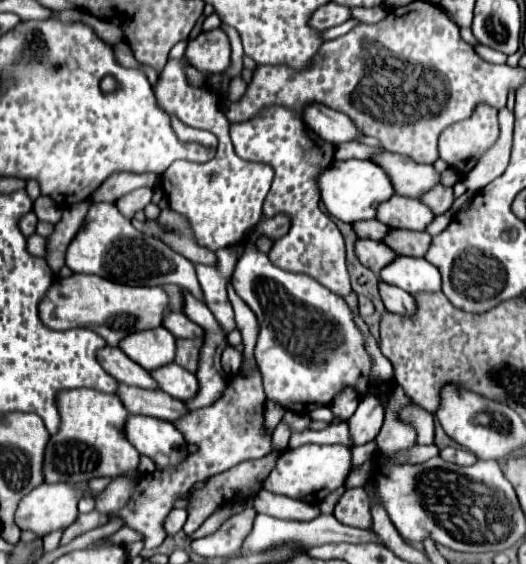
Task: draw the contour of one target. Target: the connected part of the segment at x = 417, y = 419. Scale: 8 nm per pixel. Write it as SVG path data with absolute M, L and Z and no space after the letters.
M414 405L410 409L404 409L402 417L416 427L420 445L432 445L434 443L434 419L426 409Z

